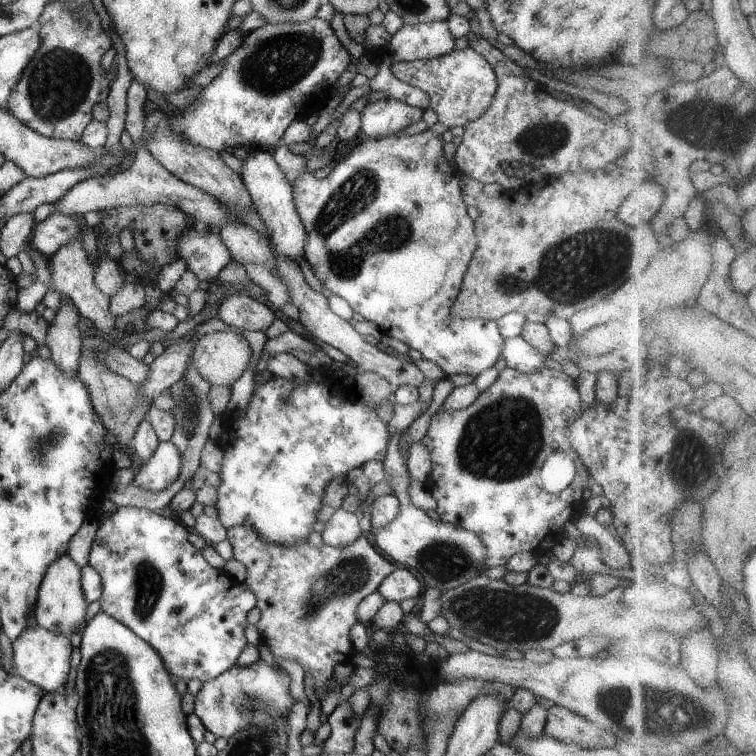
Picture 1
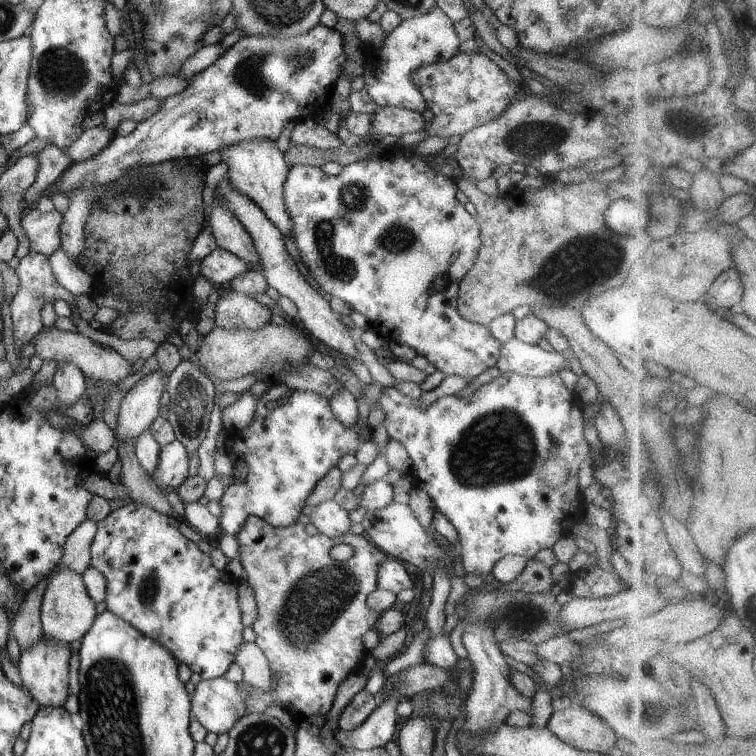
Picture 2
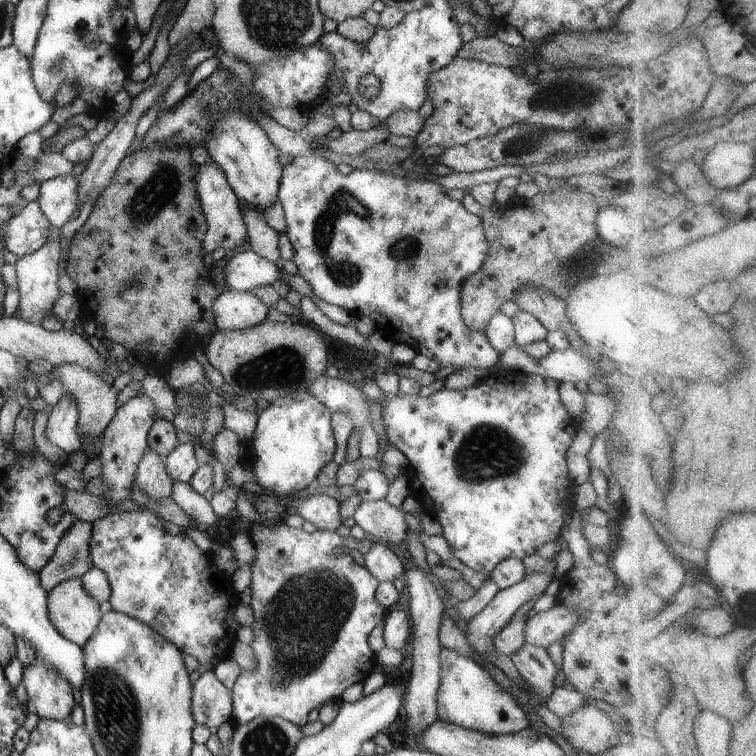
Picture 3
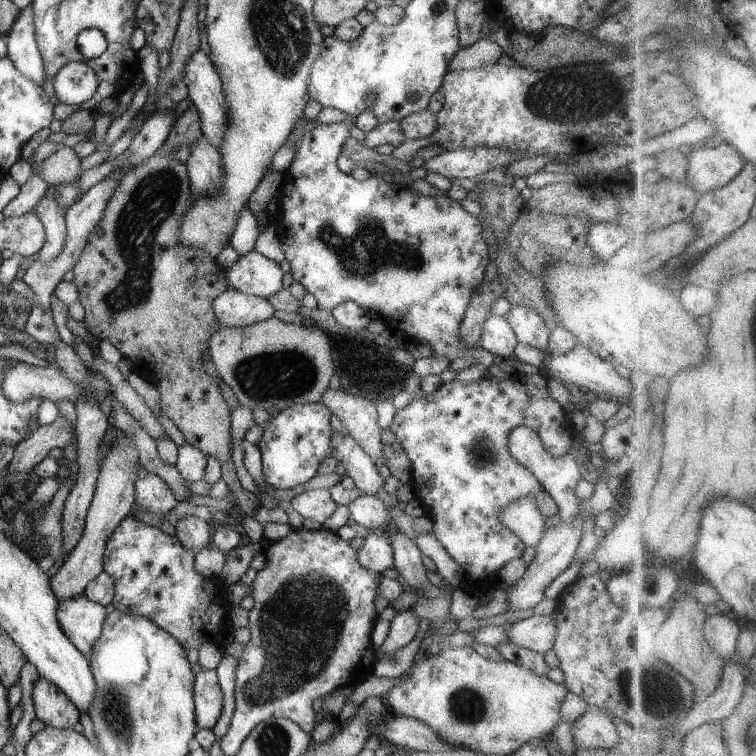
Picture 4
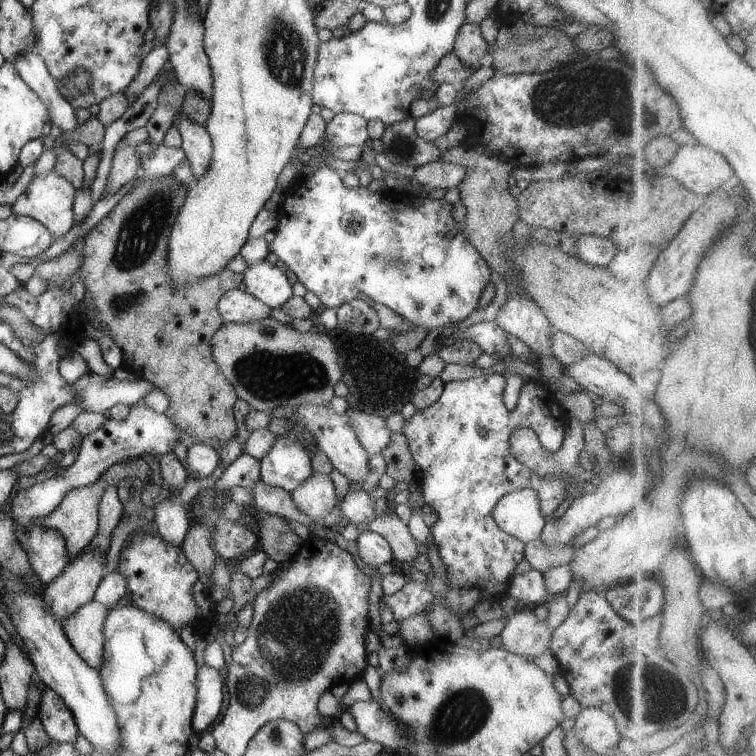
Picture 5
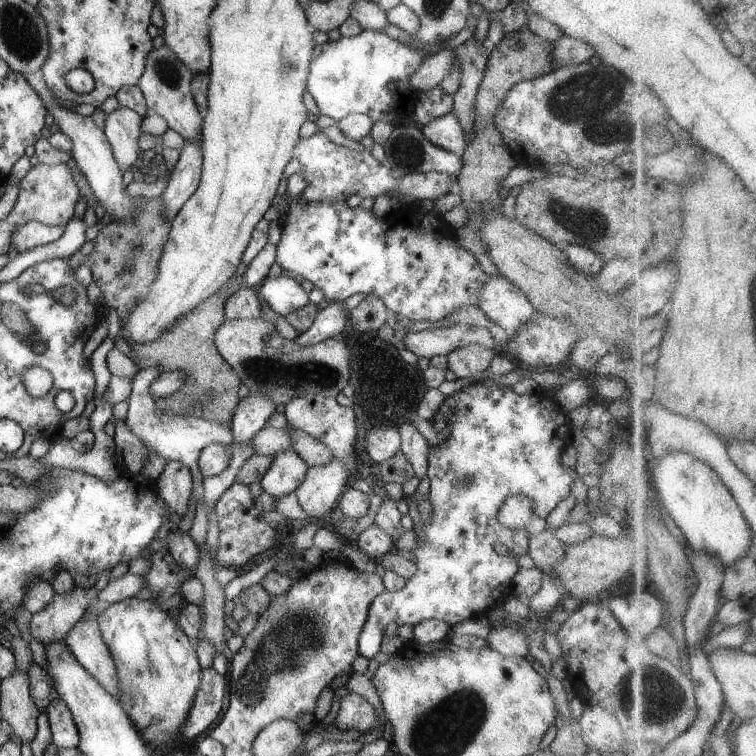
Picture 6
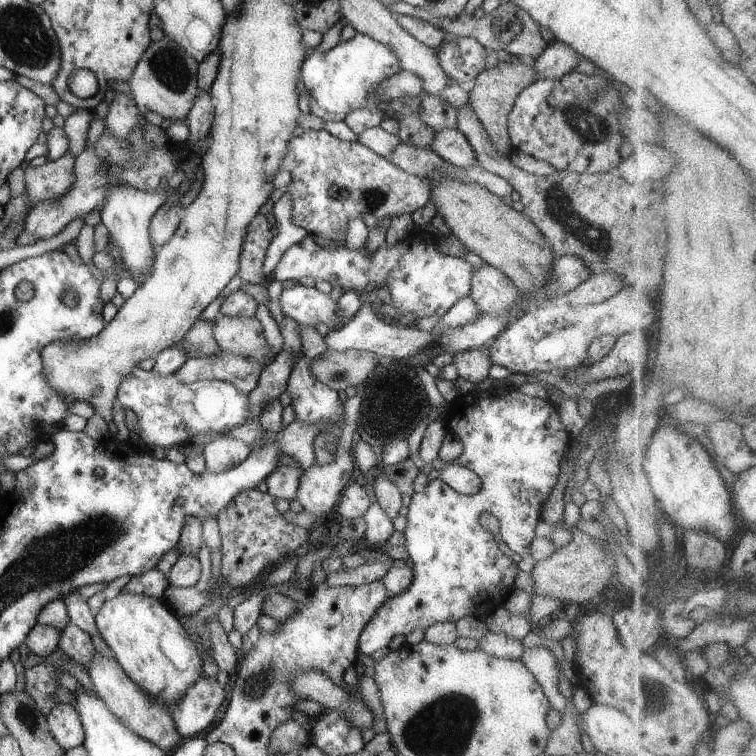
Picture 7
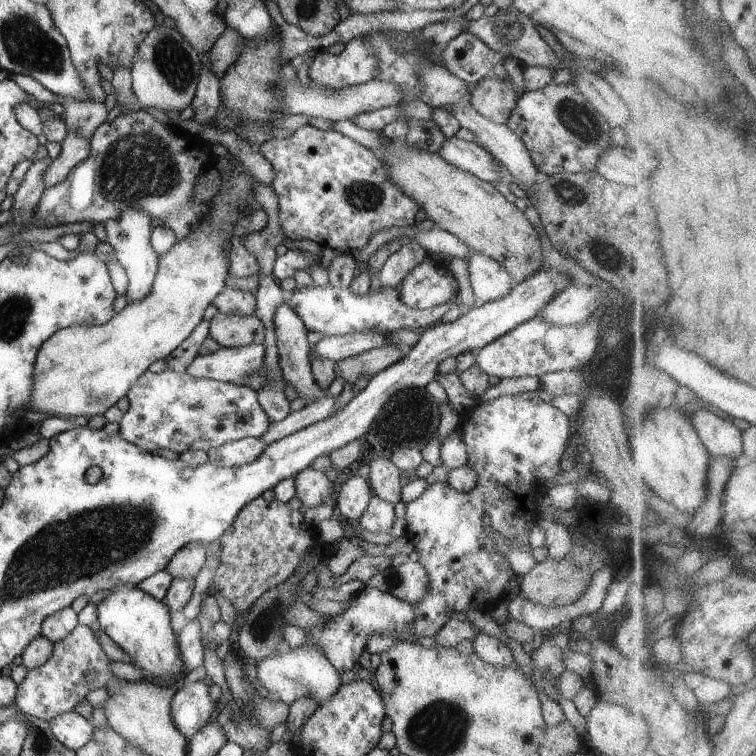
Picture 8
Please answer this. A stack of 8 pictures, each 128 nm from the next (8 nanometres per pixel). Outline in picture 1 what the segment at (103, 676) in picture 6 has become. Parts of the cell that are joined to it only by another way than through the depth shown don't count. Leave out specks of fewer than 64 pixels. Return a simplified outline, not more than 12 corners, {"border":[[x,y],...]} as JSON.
{"border":[[68,554],[37,592],[38,625],[70,637],[86,624],[81,568]]}

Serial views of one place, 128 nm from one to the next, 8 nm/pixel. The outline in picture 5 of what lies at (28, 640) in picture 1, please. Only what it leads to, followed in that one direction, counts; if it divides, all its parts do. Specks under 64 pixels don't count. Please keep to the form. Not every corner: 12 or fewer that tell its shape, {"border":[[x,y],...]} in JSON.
{"border":[[46,687],[37,717],[52,741],[76,742],[74,715]]}

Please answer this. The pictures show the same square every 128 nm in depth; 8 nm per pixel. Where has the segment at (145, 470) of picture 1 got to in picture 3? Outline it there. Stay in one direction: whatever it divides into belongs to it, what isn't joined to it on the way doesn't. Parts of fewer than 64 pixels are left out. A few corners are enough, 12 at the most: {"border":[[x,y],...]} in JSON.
{"border":[[192,441],[164,459],[174,483],[187,483],[199,469]]}

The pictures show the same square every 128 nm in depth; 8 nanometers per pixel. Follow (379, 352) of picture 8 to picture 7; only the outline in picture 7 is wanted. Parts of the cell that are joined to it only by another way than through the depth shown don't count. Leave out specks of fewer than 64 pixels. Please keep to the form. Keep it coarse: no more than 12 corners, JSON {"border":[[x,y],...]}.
{"border":[[328,349],[312,376],[338,392],[361,386],[380,356]]}

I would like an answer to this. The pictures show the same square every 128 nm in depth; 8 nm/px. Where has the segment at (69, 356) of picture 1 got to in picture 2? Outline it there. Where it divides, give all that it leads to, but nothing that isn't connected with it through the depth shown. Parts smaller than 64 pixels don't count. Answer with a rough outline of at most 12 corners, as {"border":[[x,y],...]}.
{"border":[[59,362],[53,376],[61,409],[85,392],[85,374]]}

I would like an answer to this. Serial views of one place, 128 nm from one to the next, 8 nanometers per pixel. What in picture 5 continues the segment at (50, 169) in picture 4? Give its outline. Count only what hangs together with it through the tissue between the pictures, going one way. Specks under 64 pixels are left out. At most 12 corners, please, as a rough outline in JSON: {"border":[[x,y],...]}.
{"border":[[92,116],[54,138],[52,172],[78,190],[84,184],[83,160],[66,145],[102,143],[105,126]]}

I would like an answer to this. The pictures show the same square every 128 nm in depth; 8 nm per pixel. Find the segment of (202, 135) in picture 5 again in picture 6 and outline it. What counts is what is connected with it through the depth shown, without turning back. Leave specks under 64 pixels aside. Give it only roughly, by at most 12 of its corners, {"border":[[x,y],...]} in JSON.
{"border":[[164,44],[137,84],[150,114],[202,140],[193,72]]}

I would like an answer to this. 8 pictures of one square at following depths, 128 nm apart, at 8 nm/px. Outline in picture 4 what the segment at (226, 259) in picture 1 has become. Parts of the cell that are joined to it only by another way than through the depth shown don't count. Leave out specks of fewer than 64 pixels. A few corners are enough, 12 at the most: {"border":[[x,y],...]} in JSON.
{"border":[[254,250],[225,270],[229,288],[268,299],[279,263]]}

